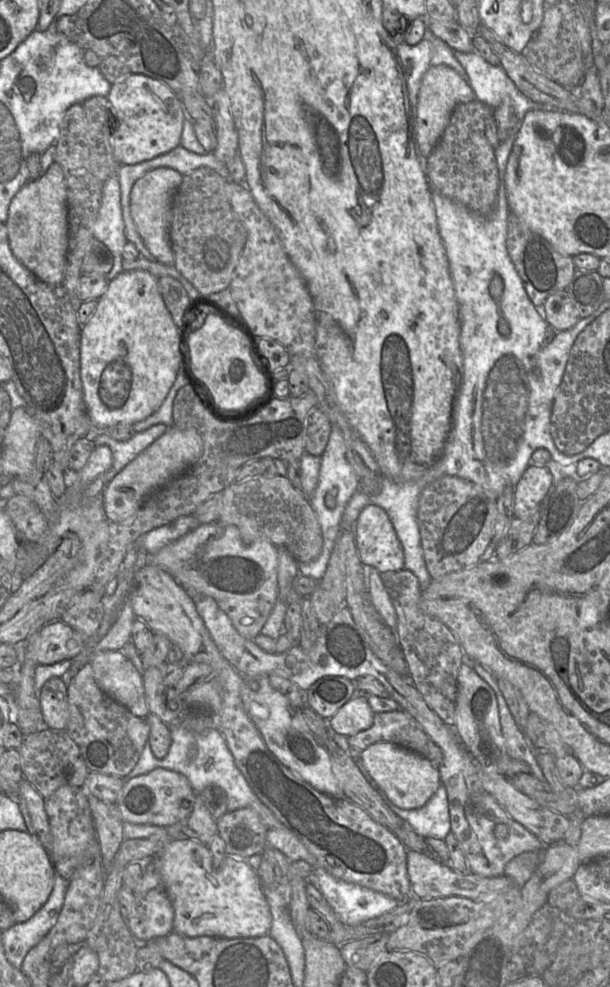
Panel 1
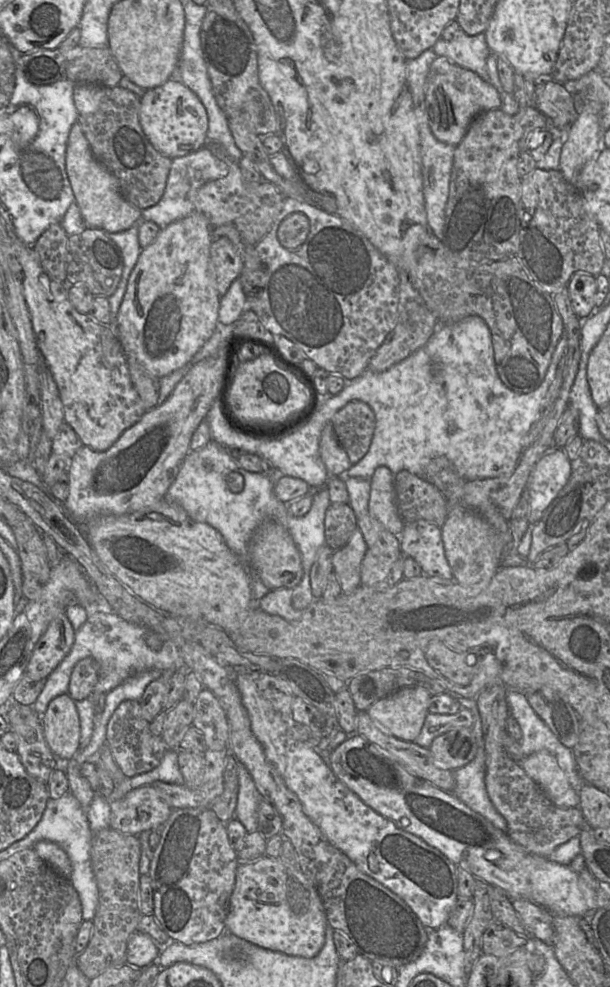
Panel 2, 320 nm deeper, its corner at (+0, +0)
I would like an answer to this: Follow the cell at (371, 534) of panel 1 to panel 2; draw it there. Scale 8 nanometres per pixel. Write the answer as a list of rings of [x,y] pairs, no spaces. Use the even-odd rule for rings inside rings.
[[[423,520],[405,523],[399,542],[401,553],[416,561],[424,575],[453,579],[439,526]]]

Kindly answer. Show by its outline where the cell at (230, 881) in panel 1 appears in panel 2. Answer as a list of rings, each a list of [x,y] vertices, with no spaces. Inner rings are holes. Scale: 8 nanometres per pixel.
[[[268,856],[239,863],[225,918],[227,933],[263,949],[314,958],[325,944],[327,926],[322,900],[299,867]]]

